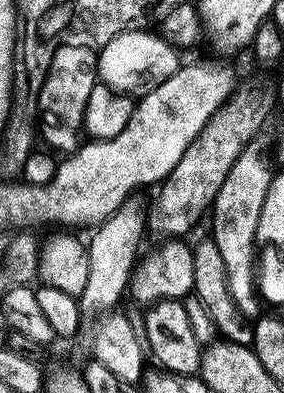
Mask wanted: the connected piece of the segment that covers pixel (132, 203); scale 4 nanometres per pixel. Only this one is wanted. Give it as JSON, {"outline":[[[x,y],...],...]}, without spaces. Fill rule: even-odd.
{"outline":[[[137,197],[125,199],[104,222],[97,224],[95,233],[88,239],[88,285],[84,289],[81,298],[88,301],[94,307],[106,307],[102,309],[114,309],[118,303],[118,297],[122,290],[127,290],[132,279],[132,272],[139,258],[138,246],[142,243],[142,234],[148,227],[148,207],[141,203]]]}

